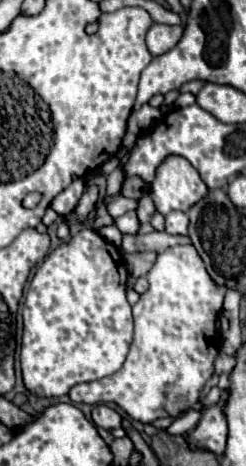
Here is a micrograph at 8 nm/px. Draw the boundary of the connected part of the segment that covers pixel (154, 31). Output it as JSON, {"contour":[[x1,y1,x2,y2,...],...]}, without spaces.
{"contour":[[155,23,147,31,147,47,151,55,163,55,171,51,183,35,183,27,171,27,171,25,159,25]]}

